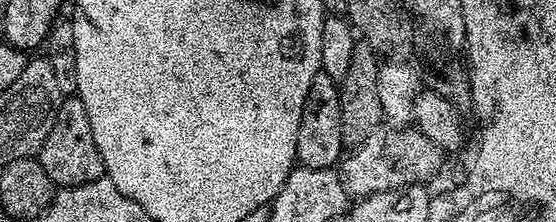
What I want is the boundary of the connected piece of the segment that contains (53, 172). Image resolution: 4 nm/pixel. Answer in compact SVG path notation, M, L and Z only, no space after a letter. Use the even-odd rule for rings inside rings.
M67 95L59 104L58 113L52 122L52 130L48 130L48 138L44 138L44 146L39 150L36 159L42 163L48 178L58 188L91 184L106 175L100 150L96 150L96 138L92 138L92 126L88 126L84 102L79 100L77 95Z

